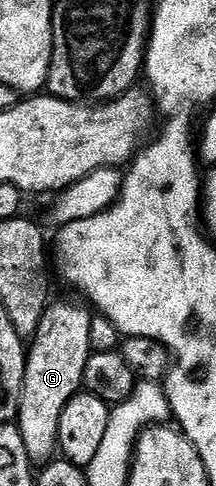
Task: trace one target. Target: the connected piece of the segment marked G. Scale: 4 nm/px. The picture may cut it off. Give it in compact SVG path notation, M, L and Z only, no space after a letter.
M58 303L55 305L47 306L46 312L42 315L42 320L40 321L40 325L38 326L37 331L34 332L32 336L32 342L34 344L29 344L28 354L26 356L26 375L22 379L22 386L20 388L20 406L18 409L18 417L16 420L16 426L18 430L21 432L23 439L31 448L34 447L46 447L55 442L56 436L58 434L58 418L60 417L60 413L62 412L62 407L67 403L74 395L79 394L80 388L83 386L84 380L82 374L84 373L84 369L86 368L87 361L90 360L92 354L92 348L90 348L90 315L91 312L89 310L81 311L78 307L69 307L66 303Z

